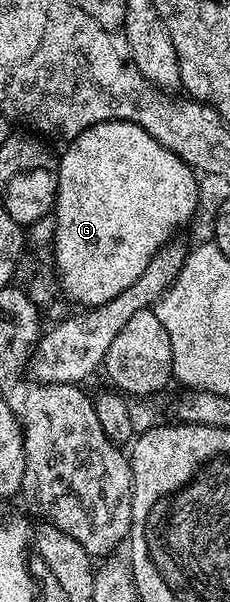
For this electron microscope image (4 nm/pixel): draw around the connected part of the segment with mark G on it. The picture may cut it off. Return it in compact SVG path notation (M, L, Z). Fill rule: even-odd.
M130 121L99 123L95 127L83 131L78 137L72 138L66 145L69 146L66 147L65 154L61 153L59 157L60 169L58 171L58 191L55 206L57 229L52 230L53 261L57 265L57 278L61 280L61 293L64 296L69 296L73 301L78 301L81 304L78 306L92 307L115 299L115 295L127 291L127 287L131 287L131 283L135 283L135 279L139 279L139 275L143 275L143 271L147 271L147 265L151 263L155 254L170 244L176 238L173 236L196 215L197 200L201 197L201 189L197 186L198 174L186 161L179 159L177 153L172 153L170 149L163 147L163 143L151 139L151 135L147 135L147 131L143 131L143 127Z

